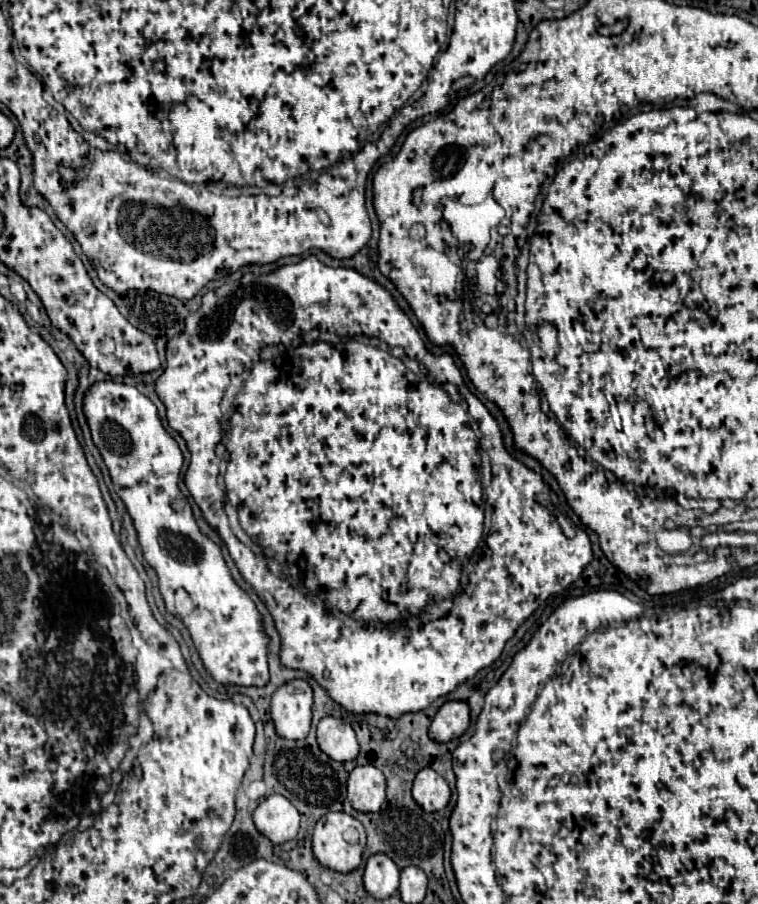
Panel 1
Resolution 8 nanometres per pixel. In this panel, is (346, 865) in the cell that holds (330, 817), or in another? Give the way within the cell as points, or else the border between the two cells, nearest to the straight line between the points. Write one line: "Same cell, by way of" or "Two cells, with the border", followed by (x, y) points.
Same cell, by way of (337, 829)

